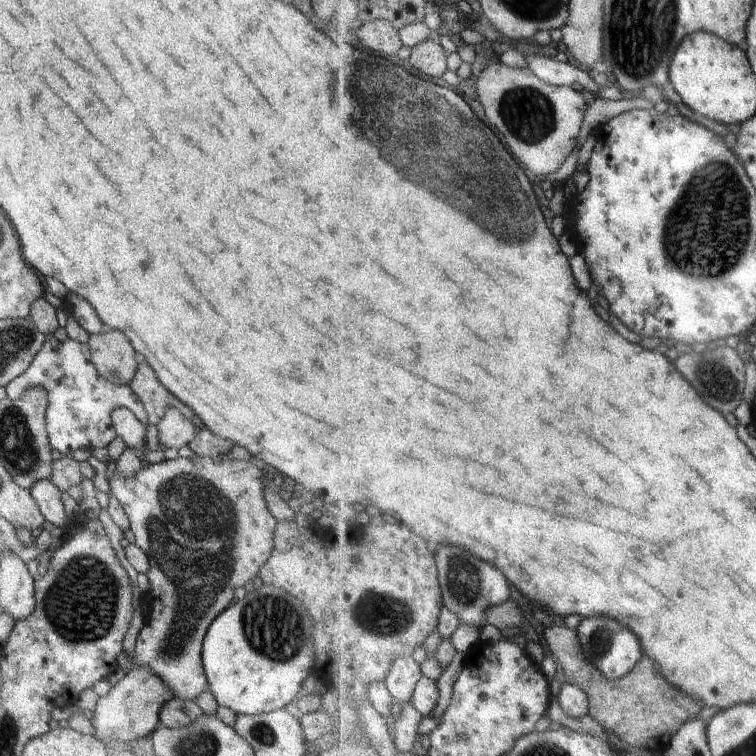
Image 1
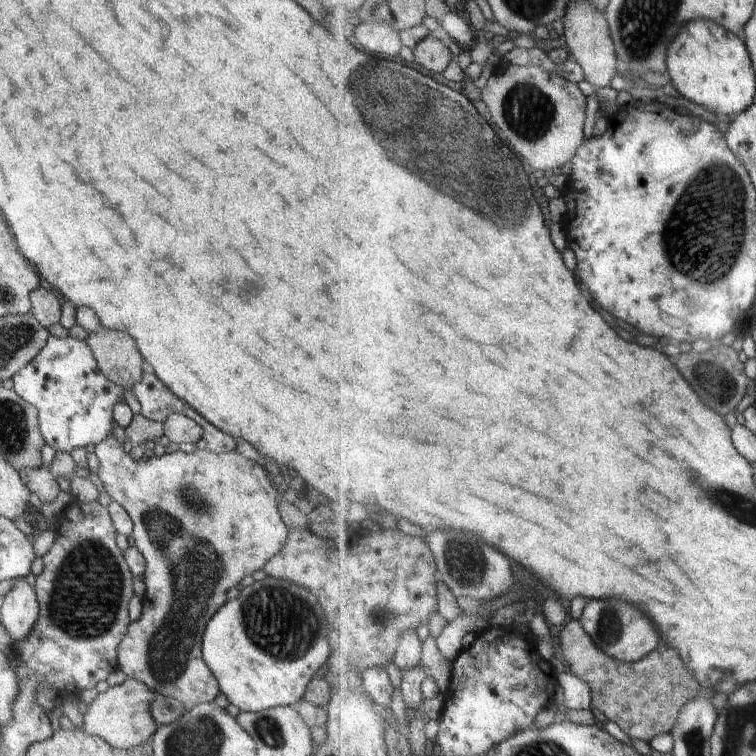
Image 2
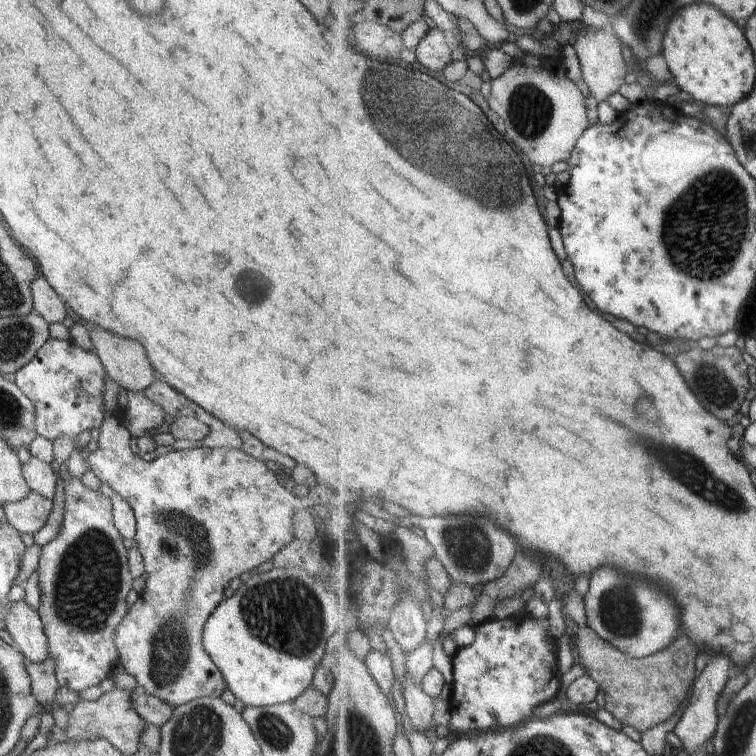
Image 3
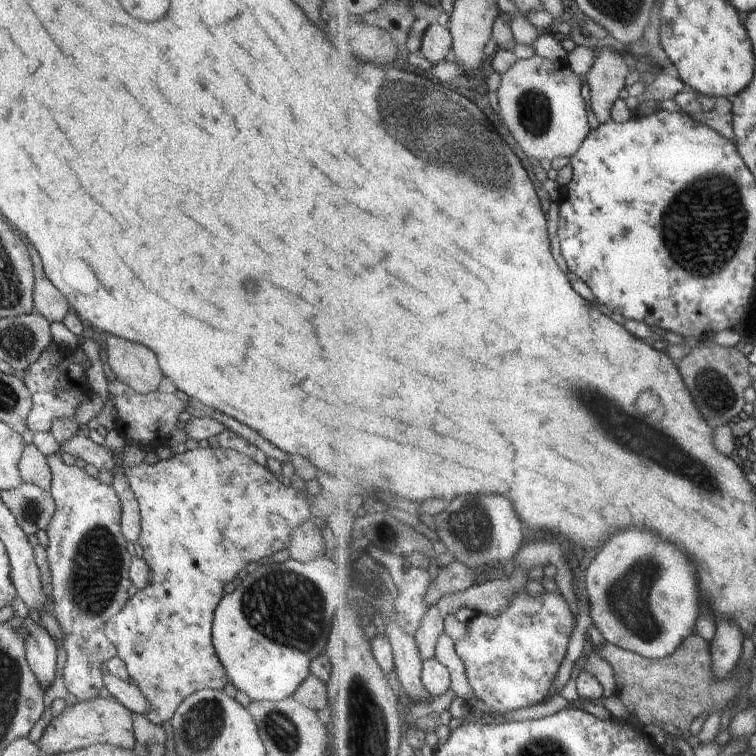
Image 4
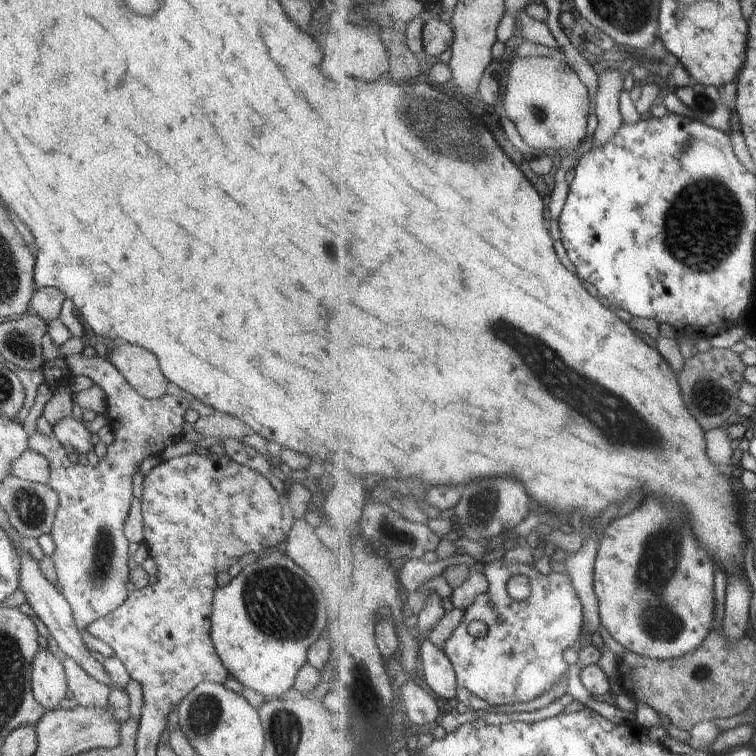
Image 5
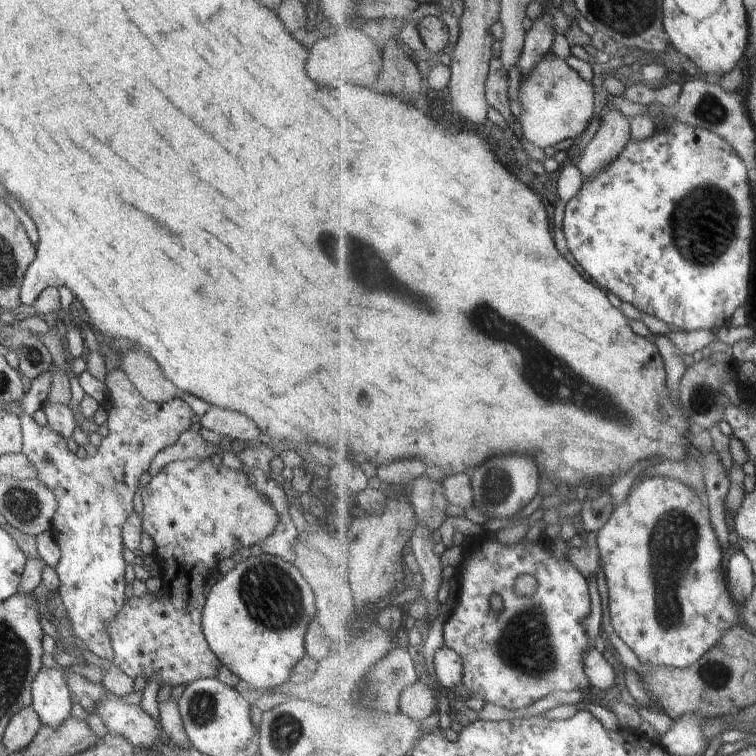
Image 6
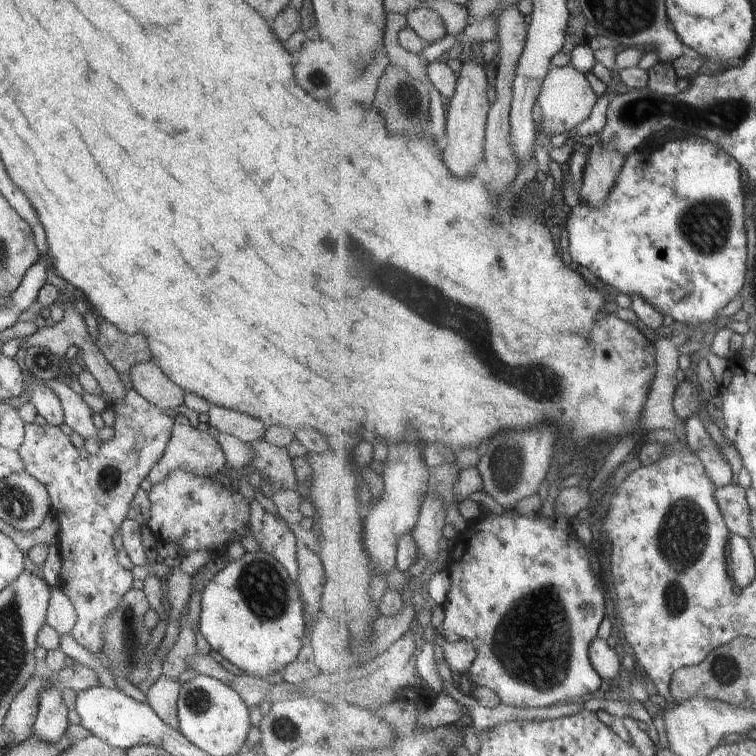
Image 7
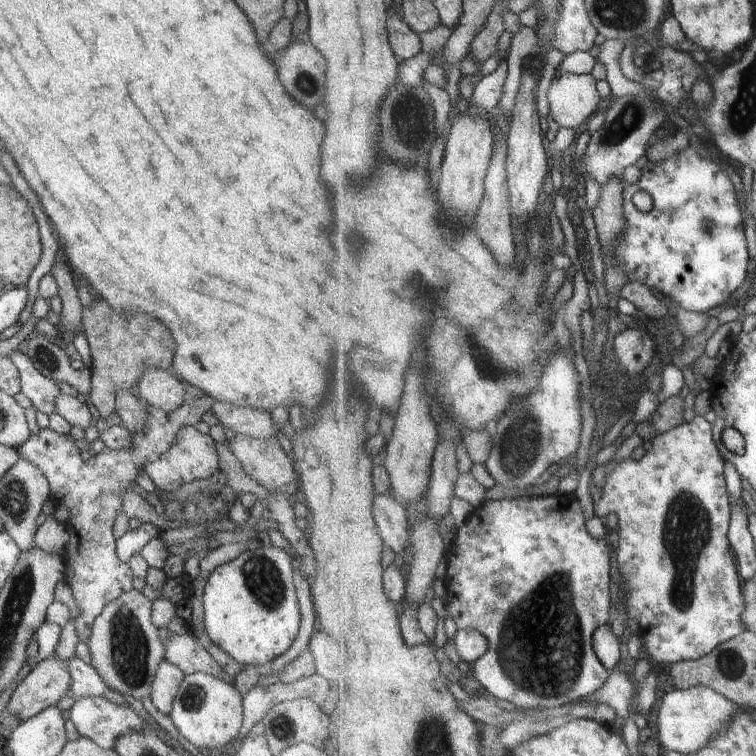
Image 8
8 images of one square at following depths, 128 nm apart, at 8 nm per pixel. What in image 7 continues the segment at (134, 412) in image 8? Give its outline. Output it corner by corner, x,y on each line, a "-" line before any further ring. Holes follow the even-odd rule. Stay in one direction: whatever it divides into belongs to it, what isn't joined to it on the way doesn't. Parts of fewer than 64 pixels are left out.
67,299
66,305
64,306
65,308
63,309
64,317
60,322
54,323
53,327
40,325
39,329
36,330
34,334
21,338
19,346
28,349
42,348
44,351
47,351
51,357
53,357
53,364
58,365
60,359
64,358
67,348
70,348
70,346
74,344
74,346
77,346
80,350
78,359
84,369
90,371
90,374
94,376
103,392
109,396
110,405
116,406
125,397
127,390
124,387
124,383
120,380
119,372
112,366
112,364
110,364
110,362
108,362
108,360
106,360
106,357
97,347
97,343
92,341
93,339
88,333
84,318
76,312
74,309
74,303
74,300

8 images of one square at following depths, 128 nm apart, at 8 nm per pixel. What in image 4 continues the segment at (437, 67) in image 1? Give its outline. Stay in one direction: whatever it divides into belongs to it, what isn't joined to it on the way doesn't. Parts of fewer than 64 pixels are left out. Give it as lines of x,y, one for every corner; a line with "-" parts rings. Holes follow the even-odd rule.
431,25
423,40
421,52
433,66
446,61
454,48
454,37
448,25

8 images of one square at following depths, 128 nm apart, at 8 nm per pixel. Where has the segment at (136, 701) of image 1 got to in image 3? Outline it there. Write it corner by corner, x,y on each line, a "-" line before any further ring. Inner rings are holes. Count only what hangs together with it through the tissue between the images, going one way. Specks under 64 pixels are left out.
114,688
102,693
96,701
80,700
69,712
69,725
66,729
67,741
106,739
123,755
138,752
141,734
146,727
145,720
134,710
131,694
124,689

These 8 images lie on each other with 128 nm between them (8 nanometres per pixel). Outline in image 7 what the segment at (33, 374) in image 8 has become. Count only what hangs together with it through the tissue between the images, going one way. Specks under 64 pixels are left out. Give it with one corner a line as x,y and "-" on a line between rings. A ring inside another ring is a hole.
36,378
24,382
26,390
30,390
29,402
36,407
37,414
45,418
48,425
59,427
64,424
63,408
56,393
45,382

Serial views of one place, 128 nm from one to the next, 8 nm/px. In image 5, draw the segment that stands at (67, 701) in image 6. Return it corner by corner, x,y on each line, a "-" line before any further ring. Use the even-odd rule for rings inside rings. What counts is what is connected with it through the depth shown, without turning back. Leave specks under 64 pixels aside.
51,647
38,649
31,664
31,689
46,711
60,709
60,700
70,696
65,670

